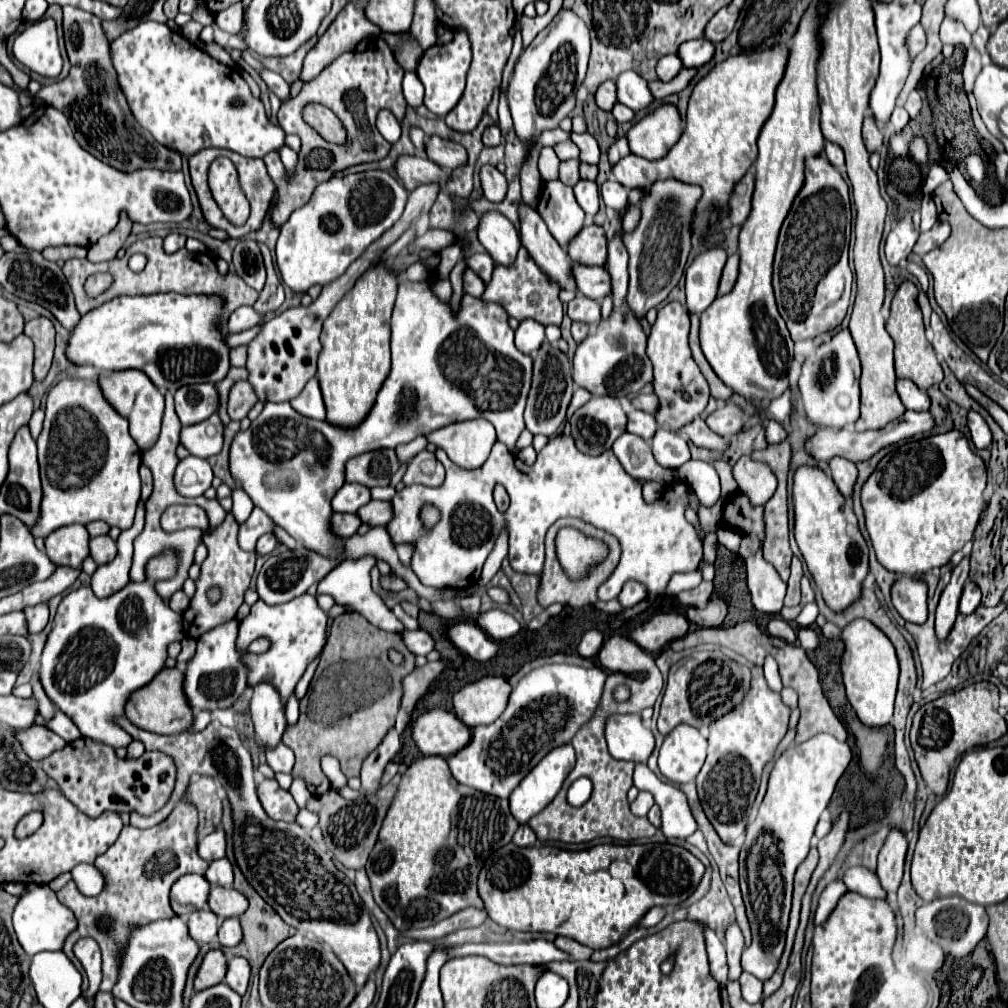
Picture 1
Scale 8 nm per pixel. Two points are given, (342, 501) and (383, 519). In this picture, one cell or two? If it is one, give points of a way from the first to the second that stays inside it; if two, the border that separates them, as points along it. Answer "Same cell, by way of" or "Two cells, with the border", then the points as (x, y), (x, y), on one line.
Two cells, with the border (356, 514), (358, 513), (359, 508), (362, 508), (365, 504), (368, 504), (372, 499)

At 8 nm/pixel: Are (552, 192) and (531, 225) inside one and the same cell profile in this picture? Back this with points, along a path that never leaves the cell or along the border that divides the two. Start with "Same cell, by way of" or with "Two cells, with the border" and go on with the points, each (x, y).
Two cells, with the border (536, 207), (536, 213), (541, 215), (553, 238), (566, 249)

